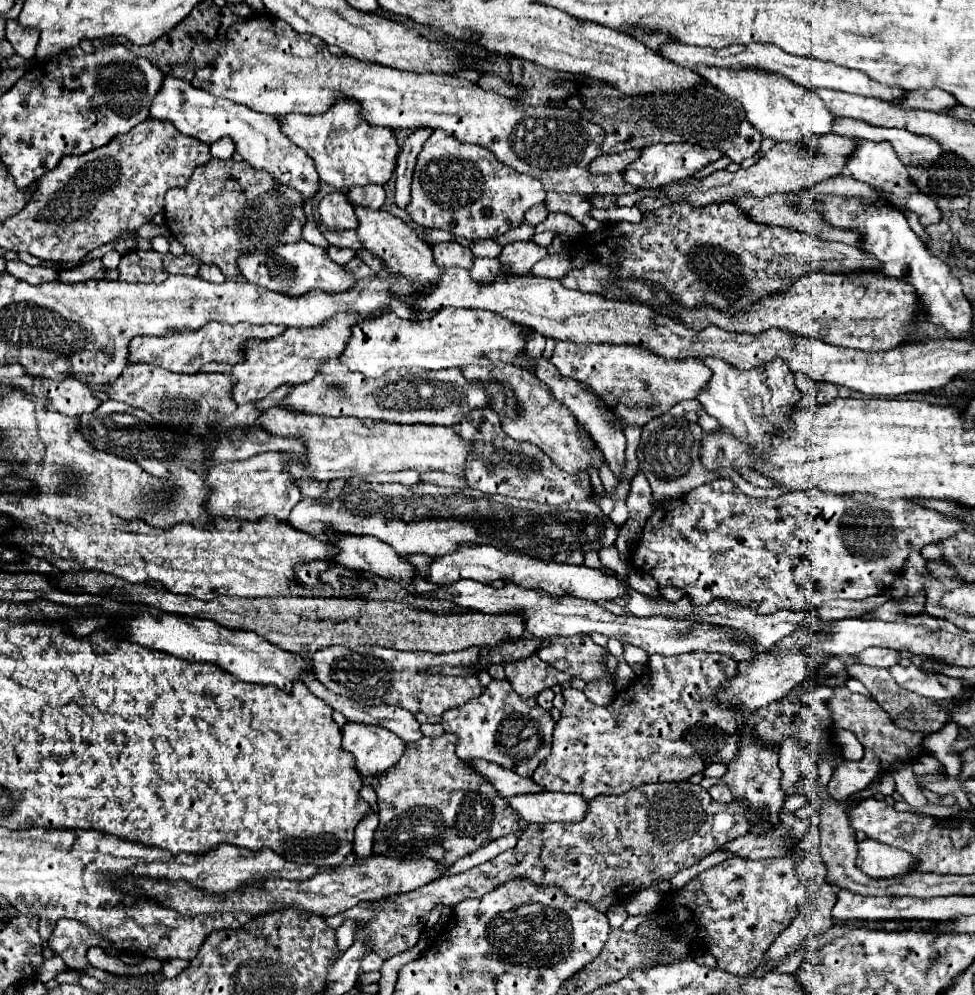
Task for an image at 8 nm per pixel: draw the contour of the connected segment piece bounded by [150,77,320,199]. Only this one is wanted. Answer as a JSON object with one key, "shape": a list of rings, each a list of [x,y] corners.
{"shape":[[[166,77],[152,101],[150,117],[160,119],[160,121],[168,119],[174,123],[174,127],[180,133],[196,137],[208,145],[216,143],[222,137],[230,137],[236,143],[236,151],[244,157],[244,161],[252,163],[252,167],[268,169],[268,173],[280,183],[288,183],[290,187],[296,187],[304,195],[304,199],[308,199],[310,195],[318,191],[320,179],[318,179],[312,157],[308,157],[304,149],[296,147],[280,131],[278,119],[272,115],[264,115],[248,107],[240,107],[232,103],[230,99],[216,99],[214,95],[208,95],[206,91],[192,87],[184,79]]]}

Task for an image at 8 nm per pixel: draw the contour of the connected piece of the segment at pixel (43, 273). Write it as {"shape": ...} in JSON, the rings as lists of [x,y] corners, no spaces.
{"shape":[[[8,261],[6,263],[6,271],[10,275],[30,283],[30,285],[42,285],[42,283],[48,283],[48,281],[58,281],[60,279],[60,273],[56,269],[50,269],[50,267],[30,267],[22,261]]]}

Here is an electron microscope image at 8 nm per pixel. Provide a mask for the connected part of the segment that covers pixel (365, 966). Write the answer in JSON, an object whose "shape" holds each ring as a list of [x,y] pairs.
{"shape":[[[368,953],[368,955],[364,957],[364,963],[362,963],[360,967],[362,967],[362,971],[380,971],[382,959],[380,959],[376,953]]]}

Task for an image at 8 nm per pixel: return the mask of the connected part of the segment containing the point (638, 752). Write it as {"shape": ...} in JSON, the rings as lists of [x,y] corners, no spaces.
{"shape":[[[650,655],[648,671],[632,681],[626,691],[608,705],[594,705],[582,691],[564,689],[562,717],[554,727],[552,753],[534,771],[532,779],[548,791],[580,793],[588,801],[598,795],[620,795],[634,787],[660,781],[686,781],[690,775],[704,771],[712,763],[732,763],[738,757],[738,709],[720,701],[722,683],[730,681],[737,672],[738,663],[726,655]]]}

